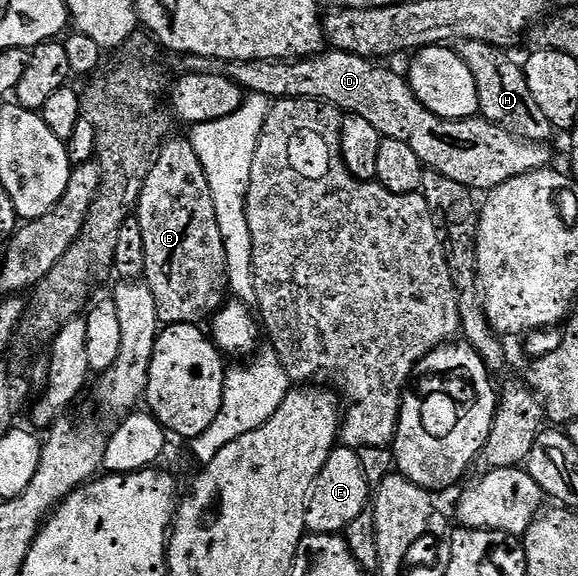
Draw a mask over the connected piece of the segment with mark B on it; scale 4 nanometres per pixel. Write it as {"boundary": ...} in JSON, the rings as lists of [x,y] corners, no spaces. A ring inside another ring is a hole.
{"boundary":[[[185,136],[176,137],[167,140],[158,150],[154,165],[148,171],[148,179],[144,179],[144,187],[138,200],[136,216],[140,223],[140,232],[144,234],[146,260],[144,284],[152,291],[152,299],[156,299],[158,320],[163,326],[201,326],[202,321],[209,322],[228,300],[228,263],[224,239],[216,223],[216,207],[212,203],[208,175],[204,175],[204,167],[196,155],[194,144]]]}

